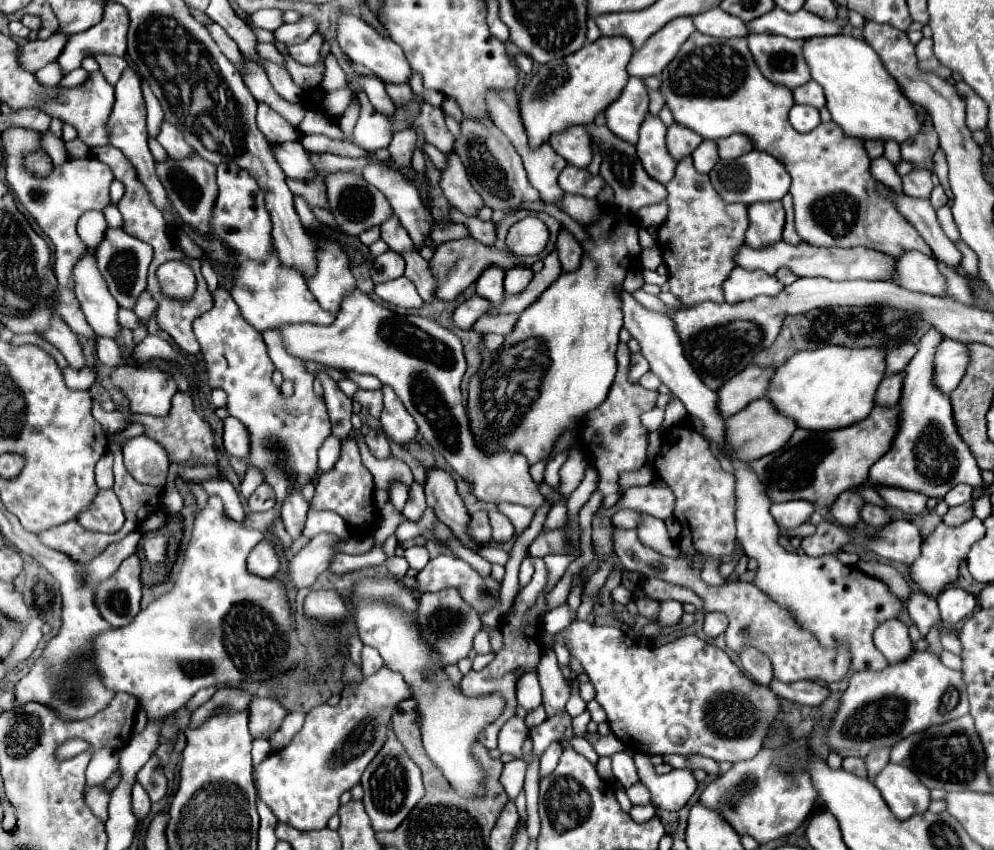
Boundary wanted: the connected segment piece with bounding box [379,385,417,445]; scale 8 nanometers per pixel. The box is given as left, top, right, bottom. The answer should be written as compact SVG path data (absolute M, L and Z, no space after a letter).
M383 385L383 413L381 413L381 427L395 443L407 445L411 439L417 437L417 425L415 419L407 413L401 399L395 395L395 391L387 385Z

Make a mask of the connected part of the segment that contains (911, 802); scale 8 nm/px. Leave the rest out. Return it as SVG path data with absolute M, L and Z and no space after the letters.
M889 763L877 773L873 783L897 819L909 819L925 813L931 803L929 789L903 765Z

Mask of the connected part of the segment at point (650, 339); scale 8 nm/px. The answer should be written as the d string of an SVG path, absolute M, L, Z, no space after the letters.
M625 289L619 291L619 297L623 301L623 317L625 317L625 329L631 333L631 337L635 337L641 345L641 353L643 357L649 361L651 371L661 379L663 385L667 385L671 389L671 393L675 397L679 397L687 409L687 413L695 419L701 419L703 423L703 435L713 441L717 445L719 453L725 453L725 421L719 413L719 405L717 405L717 393L711 391L707 385L703 385L703 381L699 381L699 375L695 373L695 369L691 367L691 363L687 361L685 353L683 353L683 345L679 341L679 333L673 325L673 321L659 313L659 311L651 311L651 309L643 309L643 305L639 305L631 293L627 293Z

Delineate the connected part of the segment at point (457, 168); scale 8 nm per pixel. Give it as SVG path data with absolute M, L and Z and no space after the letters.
M455 151L447 153L447 165L441 171L441 189L447 201L453 207L461 209L465 215L477 215L477 211L483 207L483 201L473 189L463 163L459 157L455 157Z

